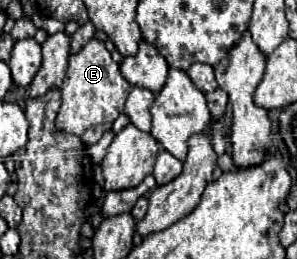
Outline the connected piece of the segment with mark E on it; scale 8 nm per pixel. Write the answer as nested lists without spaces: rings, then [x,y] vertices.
[[[89,40],[77,54],[69,56],[67,76],[61,86],[61,110],[57,114],[57,128],[65,134],[79,136],[87,146],[95,144],[105,130],[113,126],[125,108],[125,100],[133,86],[121,76],[119,64],[113,62],[103,40]]]

